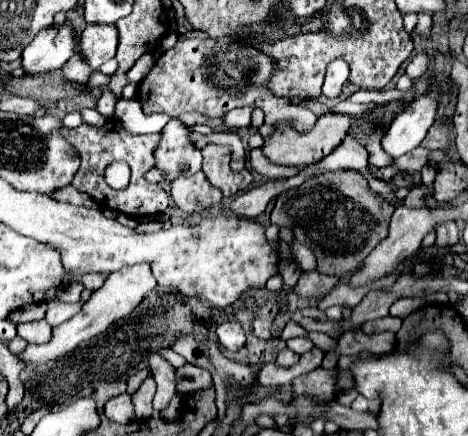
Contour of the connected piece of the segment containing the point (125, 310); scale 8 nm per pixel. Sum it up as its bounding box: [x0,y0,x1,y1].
[19,265,157,363]

